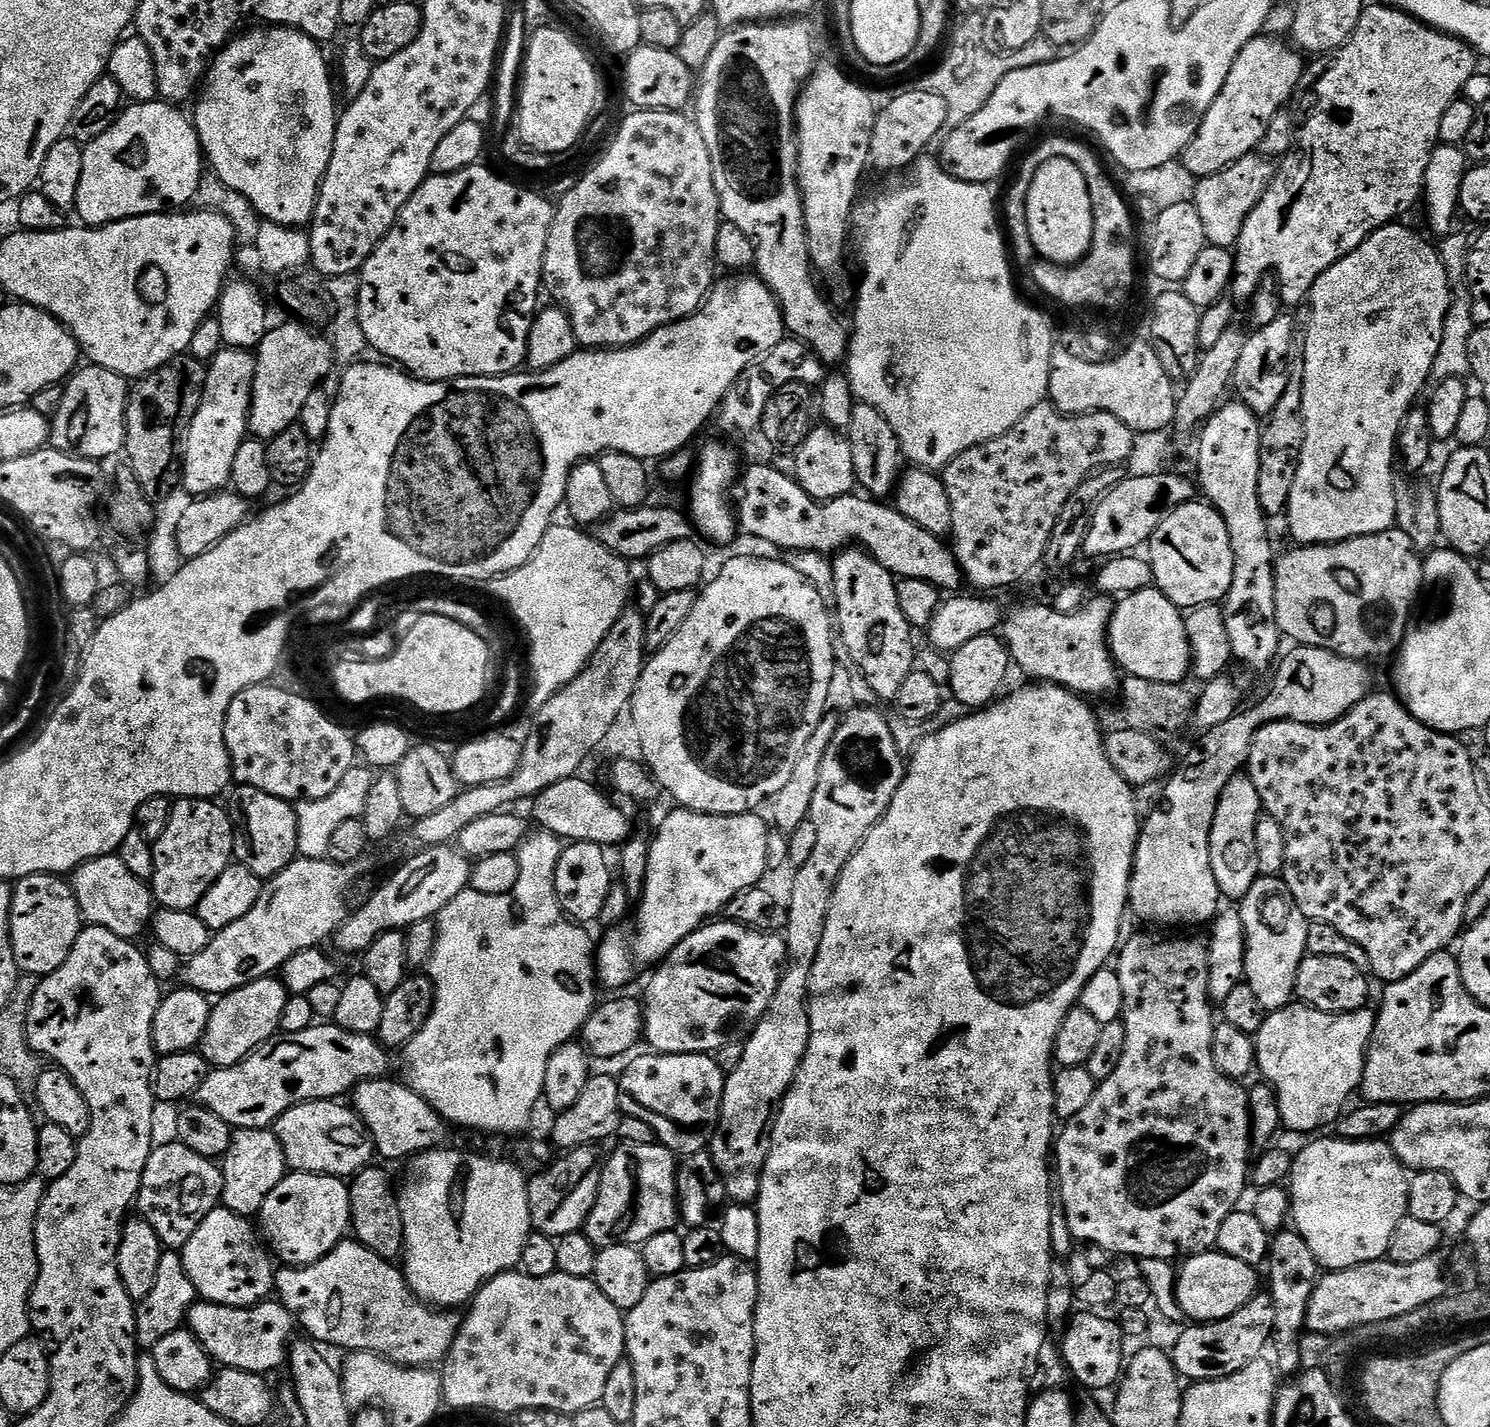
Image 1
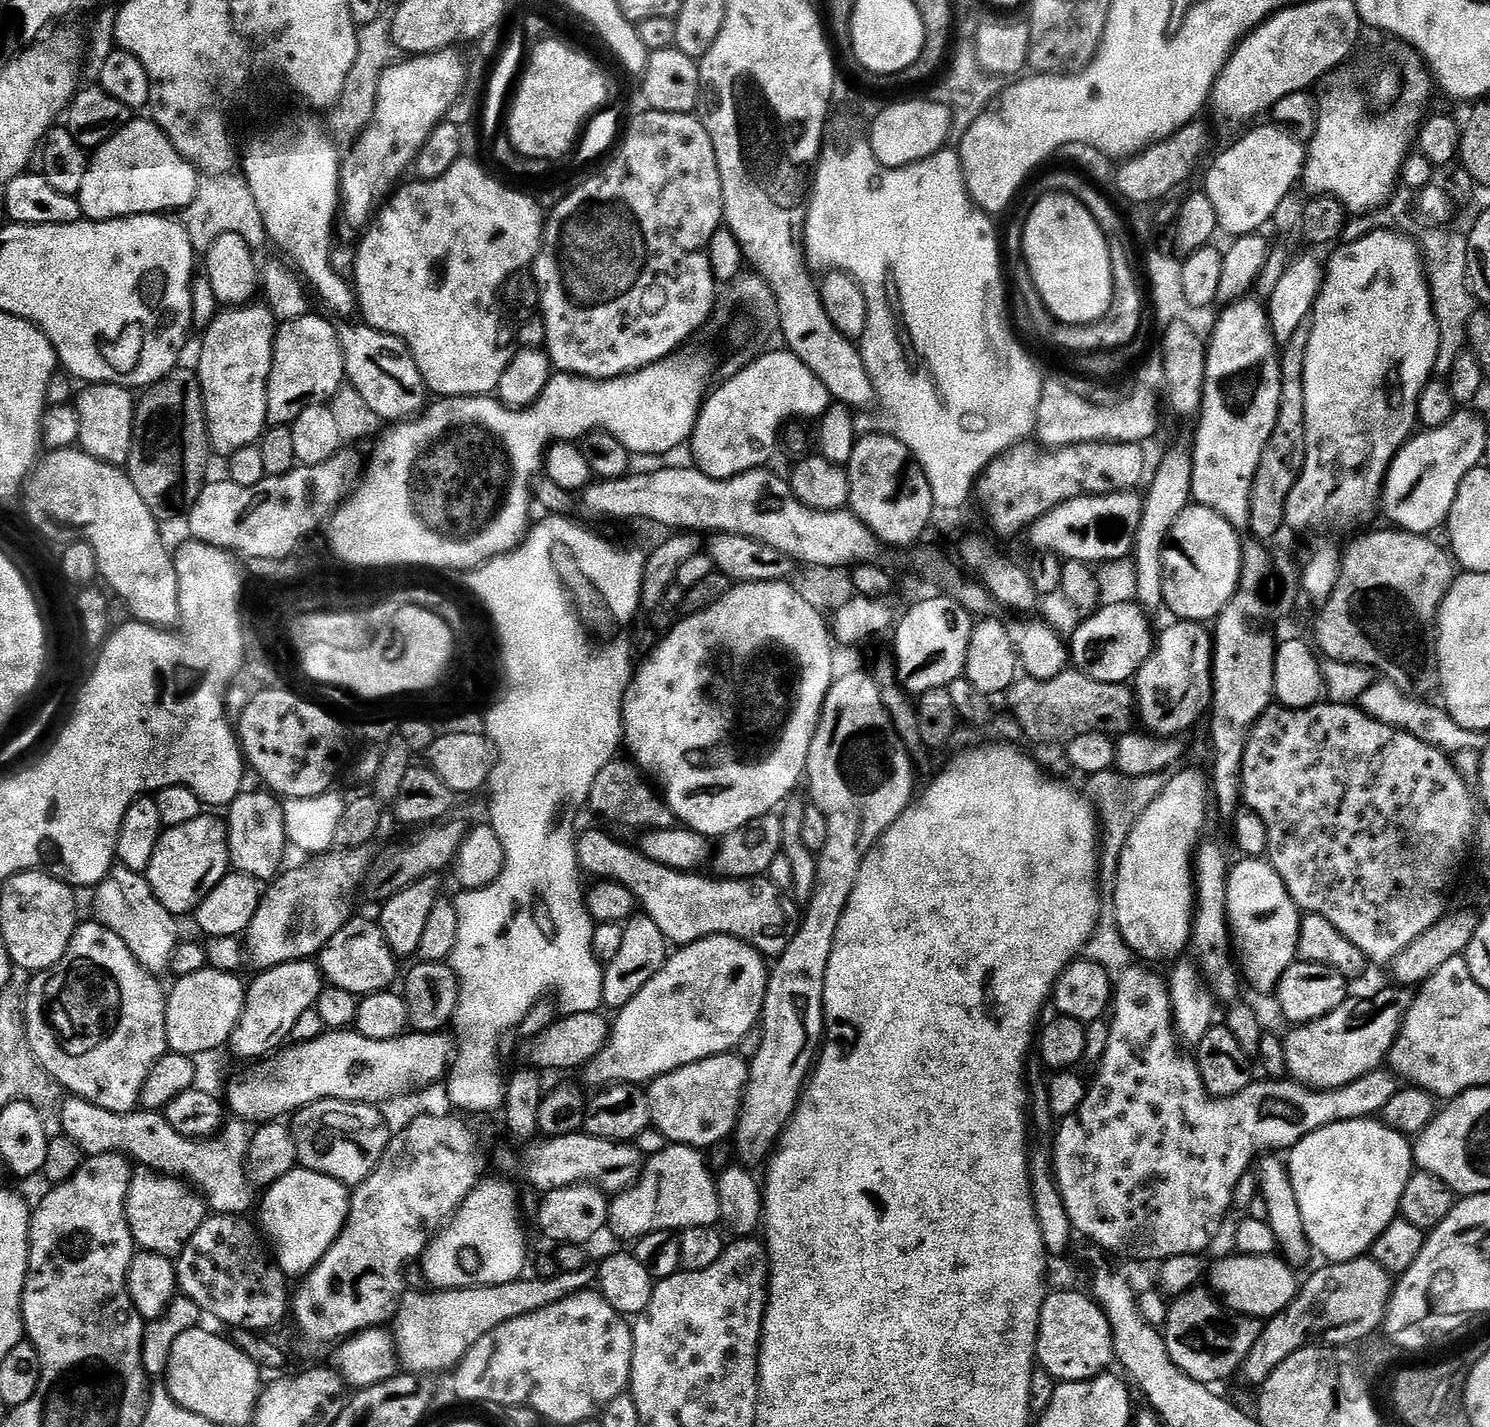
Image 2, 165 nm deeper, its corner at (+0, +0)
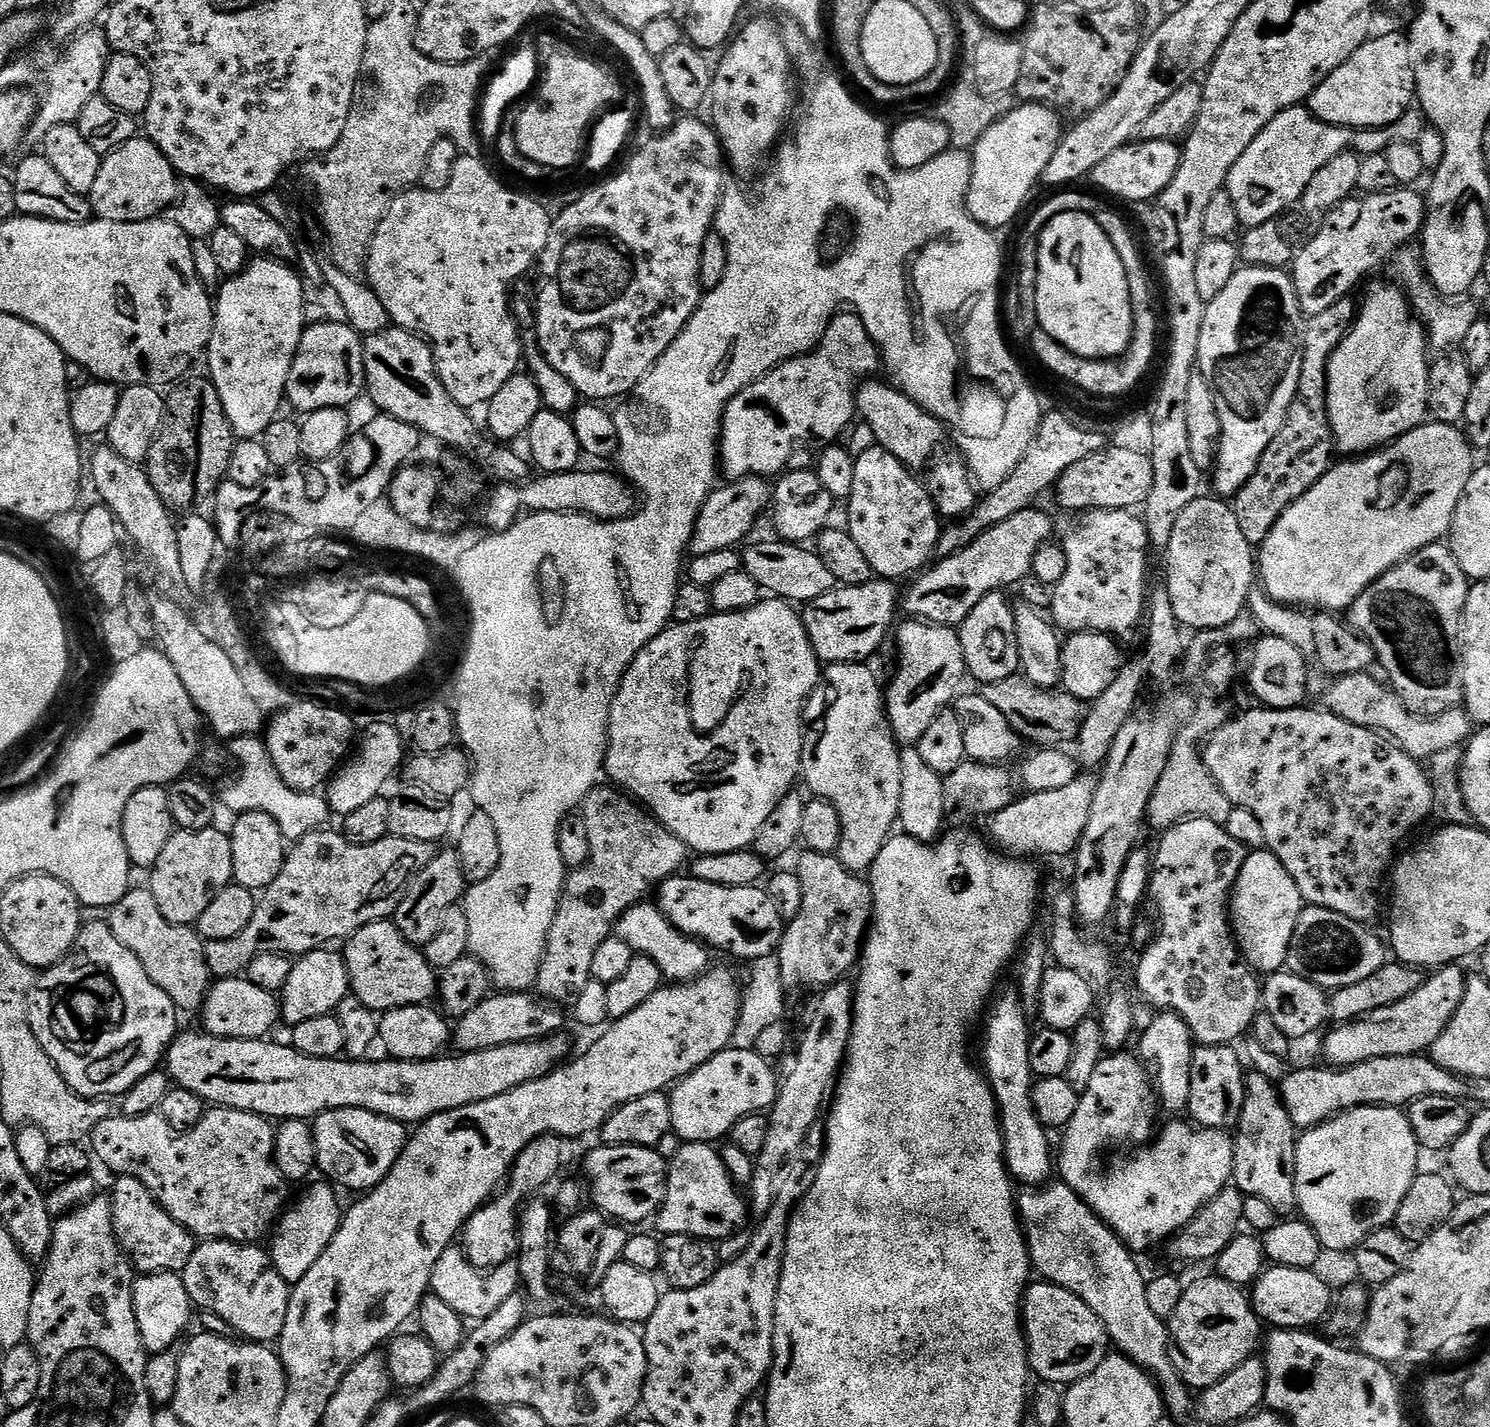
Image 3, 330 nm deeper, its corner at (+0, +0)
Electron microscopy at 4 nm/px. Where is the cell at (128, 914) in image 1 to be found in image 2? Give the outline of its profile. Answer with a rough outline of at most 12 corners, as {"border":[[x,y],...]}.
{"border":[[141,873],[96,885],[95,919],[147,972],[167,973],[177,917]]}

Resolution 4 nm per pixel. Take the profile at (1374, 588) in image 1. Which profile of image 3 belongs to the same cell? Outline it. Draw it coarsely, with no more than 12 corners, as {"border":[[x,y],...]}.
{"border":[[1437,542],[1347,609],[1418,716],[1464,702],[1470,581]]}

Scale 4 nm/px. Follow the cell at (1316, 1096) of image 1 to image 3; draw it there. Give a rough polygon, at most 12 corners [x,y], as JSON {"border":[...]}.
{"border":[[1459,963],[1418,990],[1336,1024],[1329,1065],[1419,1056],[1464,997]]}

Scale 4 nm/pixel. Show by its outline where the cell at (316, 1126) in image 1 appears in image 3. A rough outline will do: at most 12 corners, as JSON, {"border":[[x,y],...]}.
{"border":[[361,1108],[315,1117],[317,1169],[363,1194],[400,1157],[405,1125]]}

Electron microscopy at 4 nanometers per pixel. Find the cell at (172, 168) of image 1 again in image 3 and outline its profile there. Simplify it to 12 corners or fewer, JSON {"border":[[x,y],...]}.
{"border":[[154,141],[101,159],[90,193],[99,219],[159,217],[178,173]]}

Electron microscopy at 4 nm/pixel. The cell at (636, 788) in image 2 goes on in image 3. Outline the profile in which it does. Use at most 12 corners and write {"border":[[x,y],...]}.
{"border":[[599,784],[587,862],[567,873],[534,985],[575,1005],[622,913],[690,849]]}

